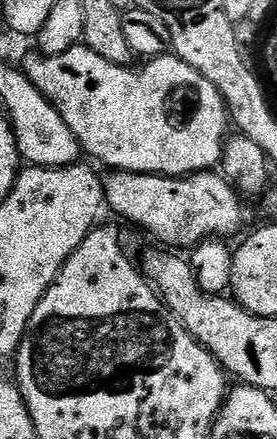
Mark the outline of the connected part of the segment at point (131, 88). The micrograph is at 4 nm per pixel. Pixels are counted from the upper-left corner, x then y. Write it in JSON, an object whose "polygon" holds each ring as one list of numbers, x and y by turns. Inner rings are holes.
{"polygon":[[85,46,55,56,33,55,20,64,26,79,60,110,60,118,68,122,91,161,99,160,110,170,147,172,150,176,193,176,195,172,209,172,221,165,222,145,228,139,226,127,229,129,232,124,226,99,204,74,188,66,179,56,153,57,143,63,146,65,139,72,133,72,133,67,108,62,108,58,100,58,100,54]]}

